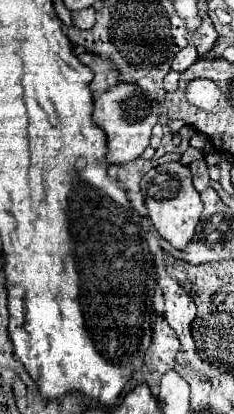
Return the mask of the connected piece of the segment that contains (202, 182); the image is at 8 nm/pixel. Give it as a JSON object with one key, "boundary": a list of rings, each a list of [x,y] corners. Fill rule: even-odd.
{"boundary":[[[205,159],[193,161],[189,167],[191,167],[191,173],[193,173],[195,189],[197,189],[199,193],[203,193],[207,187],[211,187],[211,177],[209,177],[209,169],[207,169]]]}

